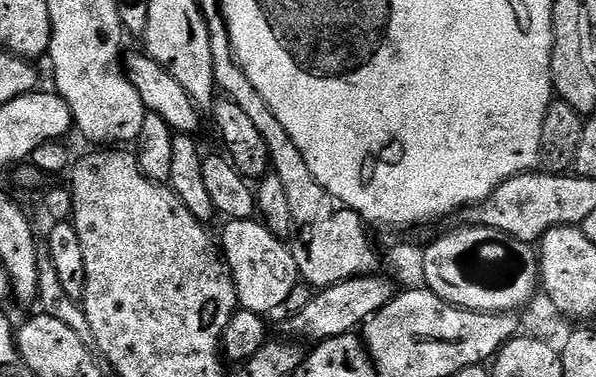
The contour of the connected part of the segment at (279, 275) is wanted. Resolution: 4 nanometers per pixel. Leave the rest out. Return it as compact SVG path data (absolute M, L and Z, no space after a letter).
M258 218L229 219L222 225L224 227L221 250L227 261L227 268L231 270L231 276L235 282L239 307L244 311L252 311L264 317L270 316L270 311L283 309L289 293L292 293L294 287L301 283L294 250L284 240L277 238Z

